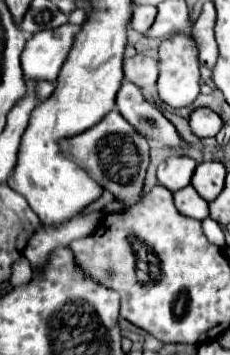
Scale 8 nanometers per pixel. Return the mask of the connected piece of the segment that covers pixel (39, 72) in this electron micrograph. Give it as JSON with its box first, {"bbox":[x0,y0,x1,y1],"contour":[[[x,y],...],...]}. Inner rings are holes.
{"bbox":[21,23,79,81],"contour":[[[67,23],[57,29],[35,33],[21,53],[25,81],[55,81],[77,31],[79,25]]]}

